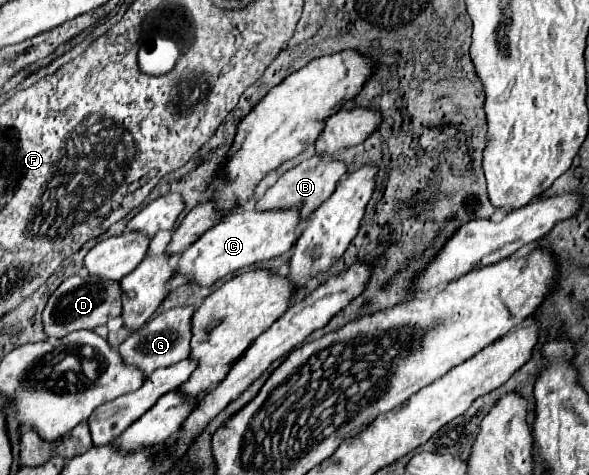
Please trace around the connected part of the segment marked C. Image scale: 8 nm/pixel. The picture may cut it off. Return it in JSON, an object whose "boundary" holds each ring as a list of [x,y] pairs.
{"boundary":[[[245,208],[235,214],[229,214],[181,254],[179,264],[175,268],[175,276],[181,276],[187,284],[209,288],[217,280],[225,278],[227,274],[237,272],[239,268],[251,266],[261,260],[271,260],[287,252],[297,238],[297,224],[299,224],[297,210],[259,212],[253,208]]]}

